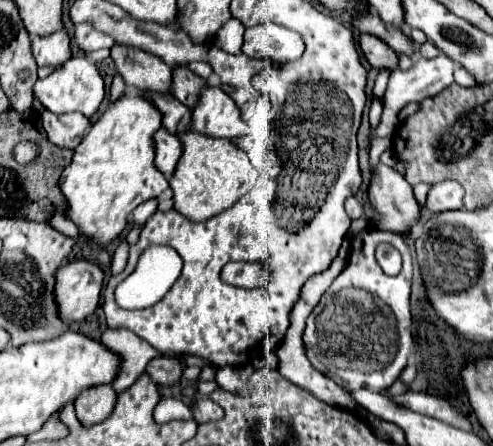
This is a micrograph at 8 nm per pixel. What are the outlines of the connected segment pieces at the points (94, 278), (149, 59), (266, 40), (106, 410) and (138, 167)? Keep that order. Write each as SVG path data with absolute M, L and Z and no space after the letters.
M88 260L70 262L56 272L56 298L60 314L68 322L84 320L94 314L100 300L104 272L98 264Z
M116 44L112 48L112 58L130 90L170 94L174 68L166 66L158 56Z
M258 24L246 28L242 52L250 58L290 62L304 52L304 40L298 32L278 24Z
M98 386L96 390L86 390L76 402L76 418L82 426L94 426L106 420L116 406L116 392L112 386Z
M124 94L92 124L74 152L74 160L60 178L68 198L68 218L78 224L80 234L106 246L126 226L130 212L144 200L158 198L168 180L154 166L154 134L162 128L160 110L140 94Z

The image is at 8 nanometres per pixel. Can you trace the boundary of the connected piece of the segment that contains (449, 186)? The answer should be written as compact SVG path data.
M446 180L446 182L438 182L430 188L428 192L428 204L426 208L430 212L444 212L444 210L456 210L456 208L464 208L464 190L458 182L454 180Z

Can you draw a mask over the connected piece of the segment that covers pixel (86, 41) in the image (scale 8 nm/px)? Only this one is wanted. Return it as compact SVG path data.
M82 22L82 24L76 26L76 44L84 52L92 52L92 50L98 50L98 48L112 48L114 38L96 30L90 22Z

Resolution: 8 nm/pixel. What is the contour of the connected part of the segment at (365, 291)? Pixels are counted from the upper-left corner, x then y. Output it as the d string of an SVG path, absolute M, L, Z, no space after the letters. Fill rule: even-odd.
M366 228L362 234L354 236L346 268L338 274L336 282L320 298L318 306L312 310L312 314L306 320L304 346L308 350L306 354L312 362L312 366L316 370L320 370L322 374L326 374L328 378L332 378L344 390L368 388L374 392L382 392L394 380L398 380L398 376L406 368L408 356L412 352L412 332L410 332L412 320L410 320L410 304L408 304L410 280L412 280L412 254L410 254L408 242L404 240L402 234ZM380 242L390 242L400 250L400 254L404 258L404 266L398 276L386 276L382 272L382 268L378 266L378 262L374 258L374 250Z

